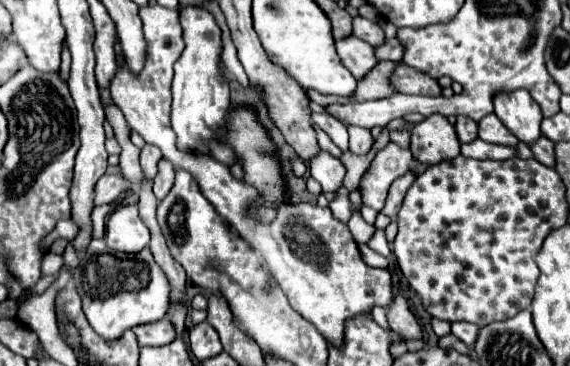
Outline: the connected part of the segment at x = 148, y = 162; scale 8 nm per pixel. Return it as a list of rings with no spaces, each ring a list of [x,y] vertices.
[[[145,144],[141,148],[141,168],[147,178],[153,178],[157,174],[157,162],[161,160],[161,150],[157,146]]]

